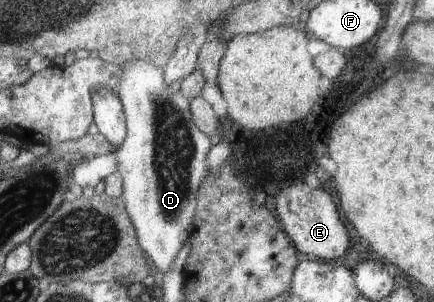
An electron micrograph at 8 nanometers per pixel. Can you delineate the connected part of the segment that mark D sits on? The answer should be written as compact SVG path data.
M131 61L123 66L122 80L117 87L117 96L123 105L129 137L117 152L117 171L123 179L122 199L138 229L138 238L147 257L162 274L169 273L177 261L179 251L188 245L190 232L194 229L198 212L198 195L209 171L207 157L213 149L211 136L203 133L195 123L190 108L190 99L181 91L173 89L162 67L151 67L149 61Z

